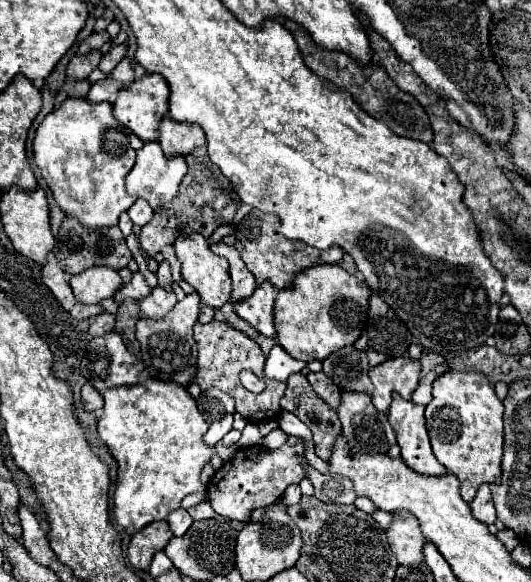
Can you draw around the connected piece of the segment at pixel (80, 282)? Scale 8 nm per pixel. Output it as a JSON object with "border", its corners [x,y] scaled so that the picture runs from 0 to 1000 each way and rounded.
{"border":[[[200,457],[166,460],[132,478],[132,491],[139,509],[154,522],[185,522],[196,512],[211,512],[218,498],[230,491],[230,478],[218,464]]]}

